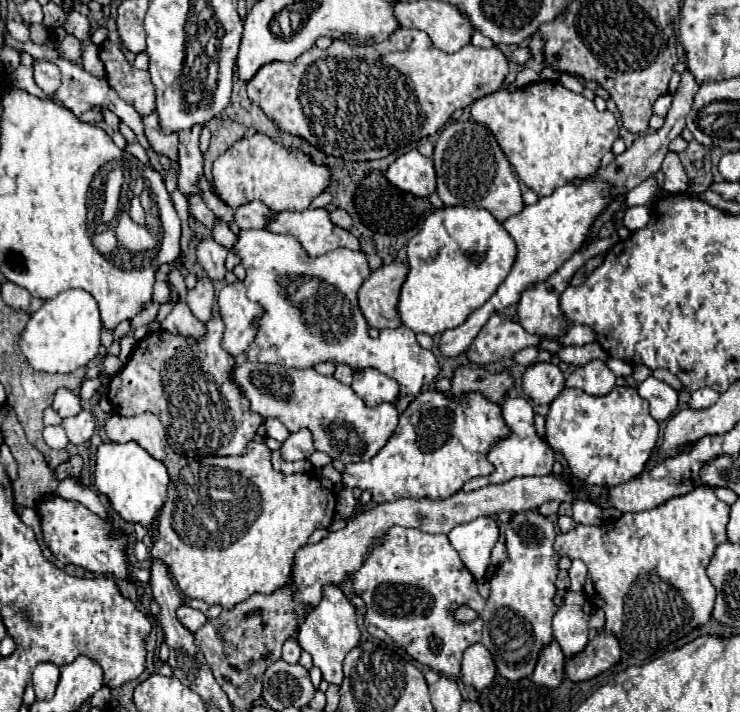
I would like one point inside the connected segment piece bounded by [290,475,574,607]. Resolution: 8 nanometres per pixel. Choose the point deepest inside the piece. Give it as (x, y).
(332, 561)

